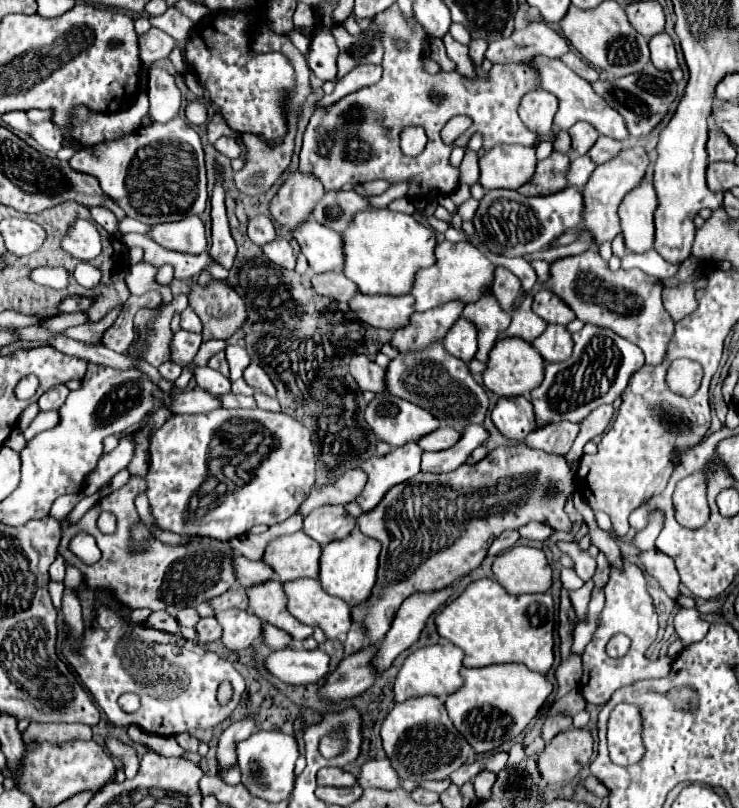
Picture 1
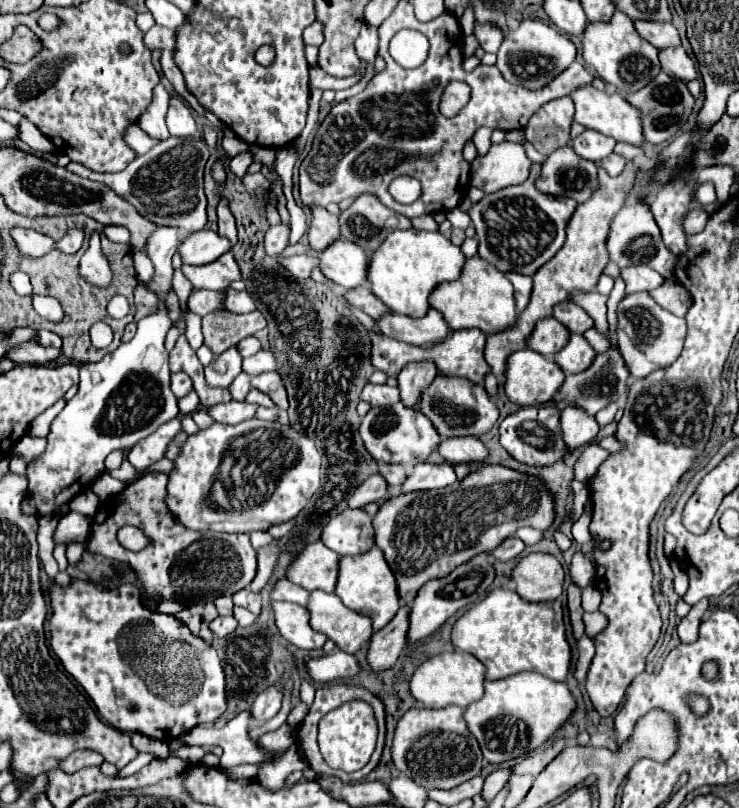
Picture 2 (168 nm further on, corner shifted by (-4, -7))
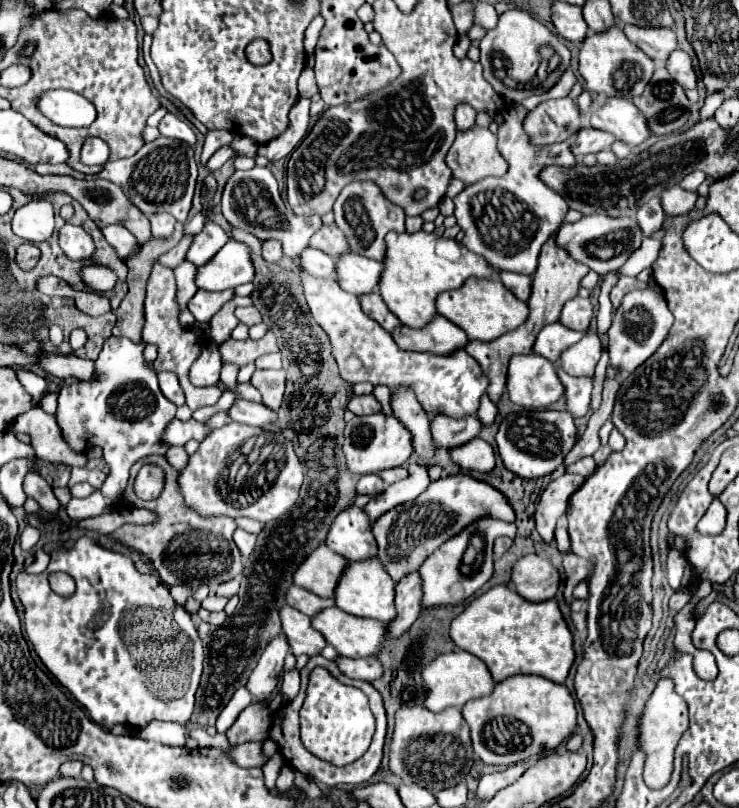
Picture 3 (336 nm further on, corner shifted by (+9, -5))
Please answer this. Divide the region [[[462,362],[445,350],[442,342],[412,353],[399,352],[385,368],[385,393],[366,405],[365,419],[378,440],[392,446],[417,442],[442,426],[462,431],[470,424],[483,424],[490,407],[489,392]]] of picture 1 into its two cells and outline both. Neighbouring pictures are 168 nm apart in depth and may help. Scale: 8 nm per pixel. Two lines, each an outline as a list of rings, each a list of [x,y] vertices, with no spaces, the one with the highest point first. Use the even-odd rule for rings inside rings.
[[[442,342],[412,353],[399,352],[385,368],[385,393],[410,401],[437,417],[442,426],[462,431],[470,424],[483,424],[490,407],[489,392],[462,362],[445,350]]]
[[[378,393],[369,404],[366,405],[365,419],[370,430],[378,440],[390,443],[392,446],[404,446],[404,443],[417,442],[425,435],[432,434],[440,427],[437,417],[429,414],[429,411],[388,393]]]

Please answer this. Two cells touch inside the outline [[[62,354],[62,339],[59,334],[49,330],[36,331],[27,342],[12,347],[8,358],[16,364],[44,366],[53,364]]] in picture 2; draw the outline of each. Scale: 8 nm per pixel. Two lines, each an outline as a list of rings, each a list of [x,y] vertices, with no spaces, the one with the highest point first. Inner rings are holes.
[[[45,329],[36,331],[35,336],[32,336],[28,341],[46,347],[55,347],[62,349],[61,336],[59,336],[59,334],[56,334],[55,332],[51,332]]]
[[[29,341],[12,347],[8,352],[8,358],[16,364],[26,364],[32,366],[44,366],[53,364],[62,354],[62,349],[46,347]]]

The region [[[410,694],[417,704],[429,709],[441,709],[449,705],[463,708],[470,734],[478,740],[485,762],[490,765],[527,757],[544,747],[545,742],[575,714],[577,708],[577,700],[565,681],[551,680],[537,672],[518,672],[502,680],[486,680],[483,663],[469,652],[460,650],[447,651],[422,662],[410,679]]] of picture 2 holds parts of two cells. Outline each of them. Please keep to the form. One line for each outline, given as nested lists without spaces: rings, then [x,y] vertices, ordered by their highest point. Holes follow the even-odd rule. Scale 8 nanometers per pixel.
[[[447,651],[422,662],[410,679],[410,694],[417,704],[429,709],[460,706],[464,710],[485,695],[486,668],[469,652]]]
[[[518,672],[502,680],[486,680],[484,688],[485,695],[465,709],[464,718],[490,765],[527,757],[544,747],[577,708],[577,700],[565,681],[551,680],[537,672]]]

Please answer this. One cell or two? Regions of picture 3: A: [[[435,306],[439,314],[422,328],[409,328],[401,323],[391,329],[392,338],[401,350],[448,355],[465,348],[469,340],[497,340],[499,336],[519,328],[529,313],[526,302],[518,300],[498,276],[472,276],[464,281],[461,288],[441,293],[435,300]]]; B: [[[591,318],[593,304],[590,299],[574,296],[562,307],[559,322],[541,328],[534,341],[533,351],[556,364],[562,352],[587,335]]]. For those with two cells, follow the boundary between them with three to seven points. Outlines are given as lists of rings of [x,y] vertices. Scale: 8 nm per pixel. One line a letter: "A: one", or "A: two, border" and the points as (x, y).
A: two, border (439, 314), (455, 323), (469, 339)
B: two, border (559, 320), (566, 327), (586, 331)

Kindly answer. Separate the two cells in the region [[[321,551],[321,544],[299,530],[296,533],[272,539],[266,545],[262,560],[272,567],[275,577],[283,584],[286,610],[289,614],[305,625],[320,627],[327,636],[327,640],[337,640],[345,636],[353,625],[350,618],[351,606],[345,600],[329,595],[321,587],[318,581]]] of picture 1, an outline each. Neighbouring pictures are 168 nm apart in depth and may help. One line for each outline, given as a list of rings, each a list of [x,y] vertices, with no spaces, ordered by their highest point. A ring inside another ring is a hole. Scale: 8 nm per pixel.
[[[299,530],[272,539],[266,545],[262,560],[272,567],[281,583],[300,578],[318,579],[321,544]]]
[[[300,578],[283,583],[283,592],[286,595],[286,610],[295,619],[310,625],[310,627],[320,627],[329,639],[341,639],[348,632],[352,624],[350,618],[351,606],[345,600],[329,595],[321,587],[318,579]]]

